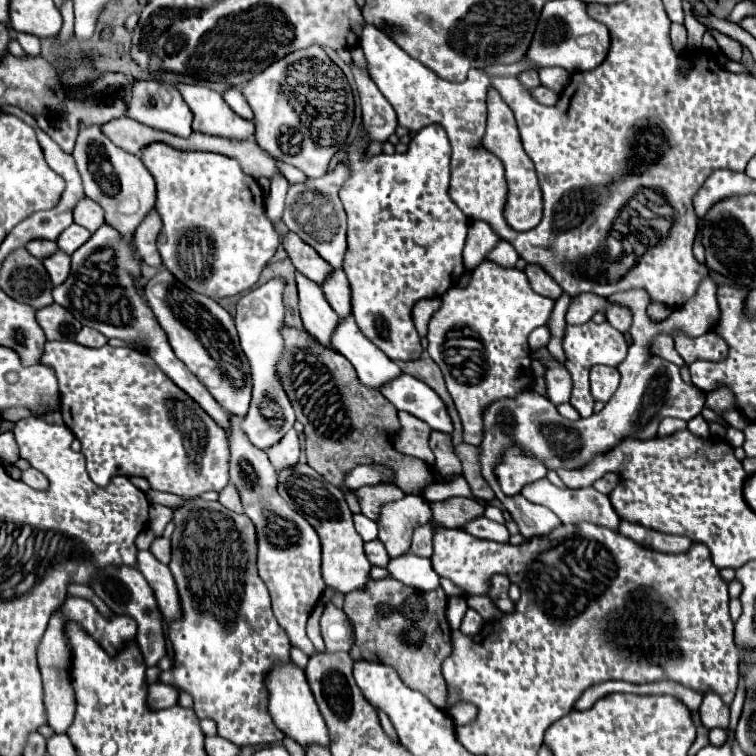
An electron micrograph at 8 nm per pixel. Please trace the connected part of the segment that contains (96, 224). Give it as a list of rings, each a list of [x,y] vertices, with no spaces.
[[[84,198],[80,200],[78,208],[74,208],[74,222],[90,232],[96,232],[104,224],[104,210],[94,200]]]

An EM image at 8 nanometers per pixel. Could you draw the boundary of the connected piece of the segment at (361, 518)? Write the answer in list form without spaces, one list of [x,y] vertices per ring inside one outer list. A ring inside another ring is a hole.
[[[354,514],[354,524],[358,534],[362,536],[362,540],[370,542],[370,540],[378,540],[378,524],[370,518],[366,518],[364,514]]]

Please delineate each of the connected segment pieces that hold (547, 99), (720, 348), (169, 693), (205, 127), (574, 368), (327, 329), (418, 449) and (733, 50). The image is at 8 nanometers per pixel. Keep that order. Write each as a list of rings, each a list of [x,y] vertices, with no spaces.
[[[538,86],[538,88],[530,90],[530,94],[532,94],[538,102],[548,104],[548,106],[552,106],[552,104],[558,100],[558,94],[556,94],[556,92],[552,92],[552,90],[548,90],[548,88],[544,88],[544,86]]]
[[[706,332],[698,338],[678,336],[674,342],[676,350],[688,364],[696,360],[724,360],[728,354],[728,344],[716,332]]]
[[[154,682],[150,686],[150,708],[170,708],[178,704],[178,688],[164,682]]]
[[[178,84],[178,90],[194,114],[194,132],[228,140],[248,140],[254,134],[254,122],[238,116],[222,100],[222,94],[190,84]]]
[[[590,320],[590,322],[580,324],[580,326],[566,324],[566,328],[564,328],[564,338],[562,338],[562,348],[564,348],[564,354],[566,354],[566,364],[564,364],[564,366],[566,366],[566,370],[570,372],[572,382],[574,382],[570,404],[580,412],[582,418],[588,418],[588,416],[592,414],[592,408],[594,408],[594,400],[592,400],[592,394],[590,394],[590,380],[588,380],[590,368],[592,368],[594,364],[618,366],[618,364],[626,358],[628,344],[626,344],[626,340],[624,340],[624,334],[618,332],[616,328],[612,328],[608,322],[594,324],[594,322]]]
[[[300,272],[296,274],[296,282],[298,282],[298,296],[300,296],[300,316],[306,332],[312,338],[316,338],[324,348],[336,352],[336,348],[332,346],[332,334],[340,322],[338,314],[330,308],[322,288],[316,282],[308,280]]]
[[[400,412],[398,416],[400,416],[400,422],[402,422],[402,430],[394,440],[394,446],[404,454],[412,454],[416,458],[428,460],[428,464],[432,466],[434,454],[428,446],[432,428],[426,422],[418,420],[416,416],[410,416],[408,412]]]
[[[708,28],[708,32],[716,38],[720,50],[722,50],[724,54],[728,54],[728,58],[742,58],[742,44],[740,44],[740,42],[736,42],[734,38],[730,38],[730,36],[714,30],[714,28]]]

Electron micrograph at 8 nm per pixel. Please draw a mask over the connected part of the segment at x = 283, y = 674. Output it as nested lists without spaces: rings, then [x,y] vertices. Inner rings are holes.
[[[292,662],[276,666],[268,676],[268,690],[270,690],[270,702],[268,710],[274,720],[274,724],[292,740],[296,740],[304,750],[318,744],[322,748],[330,748],[330,736],[328,726],[316,706],[316,700],[310,692],[310,686],[306,682],[304,670],[296,668]]]

